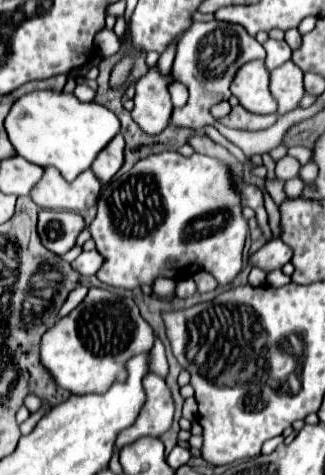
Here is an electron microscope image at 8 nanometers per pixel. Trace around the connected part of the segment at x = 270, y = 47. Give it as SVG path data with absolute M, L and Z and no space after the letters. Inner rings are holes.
M267 40L265 44L263 44L263 48L267 50L267 58L265 58L265 66L267 66L267 70L271 72L271 70L275 70L275 68L279 68L281 64L285 64L287 60L291 60L291 48L289 48L289 44L287 42L277 42L277 40Z

